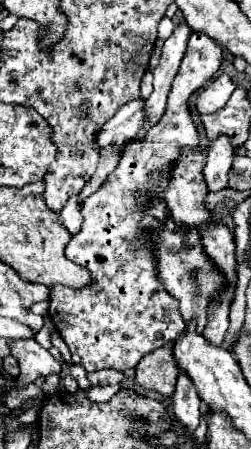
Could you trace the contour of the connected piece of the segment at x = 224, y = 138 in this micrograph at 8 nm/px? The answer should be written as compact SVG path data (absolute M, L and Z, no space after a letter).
M218 135L214 141L210 141L208 157L206 157L204 177L210 191L220 191L228 187L228 171L232 169L234 159L234 147L228 141L228 135Z

